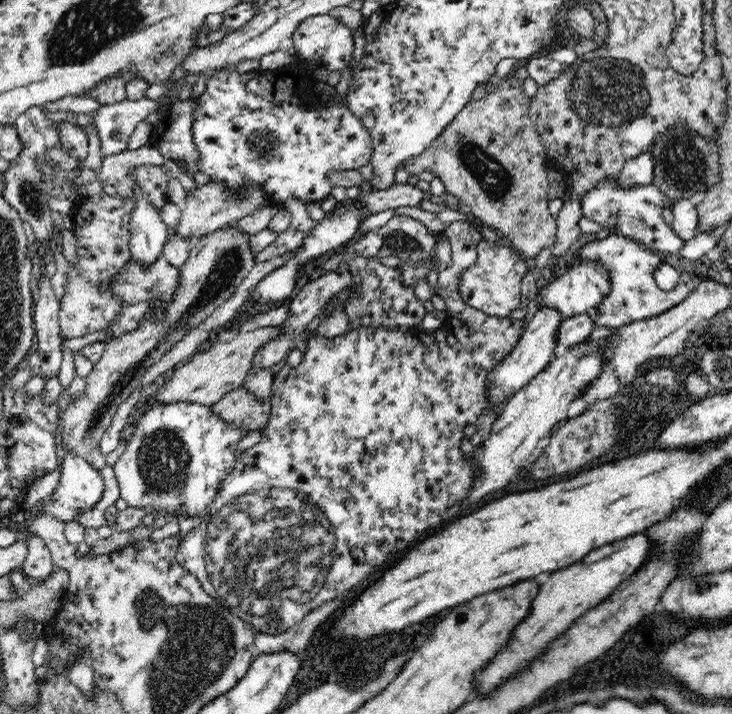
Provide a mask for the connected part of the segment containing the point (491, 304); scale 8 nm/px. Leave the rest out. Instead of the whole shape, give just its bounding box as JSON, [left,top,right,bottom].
[458,240,528,317]

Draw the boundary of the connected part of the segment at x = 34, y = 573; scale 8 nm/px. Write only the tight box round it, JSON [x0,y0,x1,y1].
[20,536,56,584]

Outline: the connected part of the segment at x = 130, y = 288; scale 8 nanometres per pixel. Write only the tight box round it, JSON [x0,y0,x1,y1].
[108,255,178,305]

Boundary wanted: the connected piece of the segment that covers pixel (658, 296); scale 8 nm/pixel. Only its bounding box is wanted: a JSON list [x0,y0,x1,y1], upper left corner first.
[572,232,698,331]

